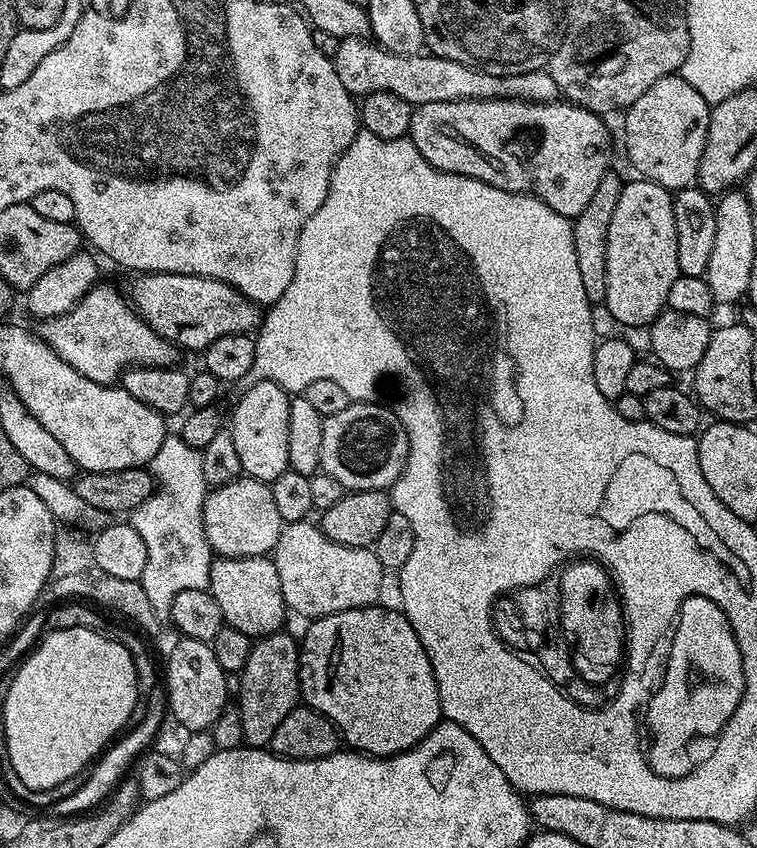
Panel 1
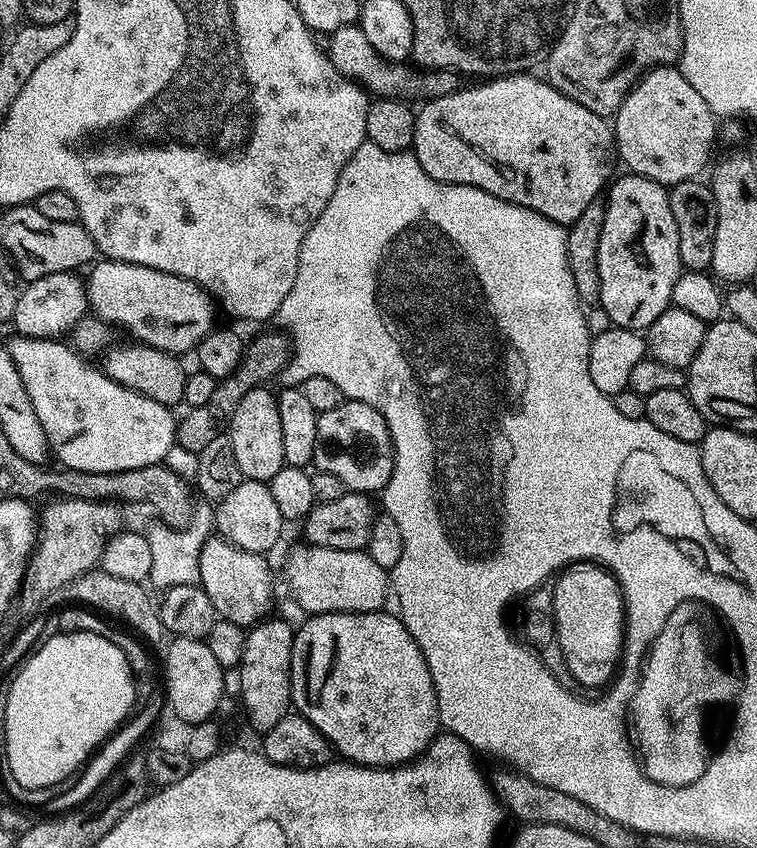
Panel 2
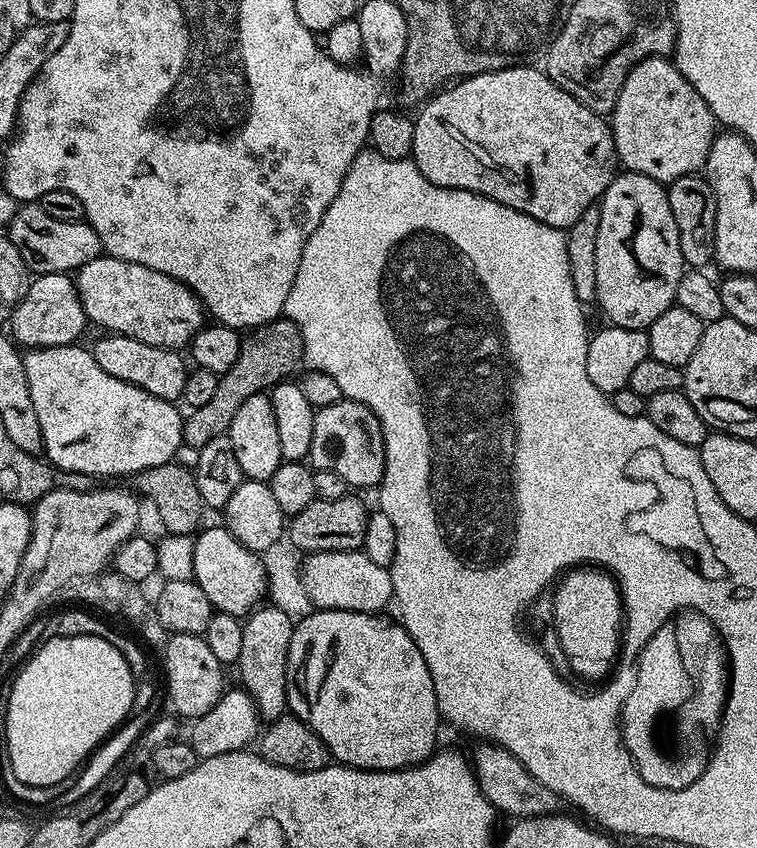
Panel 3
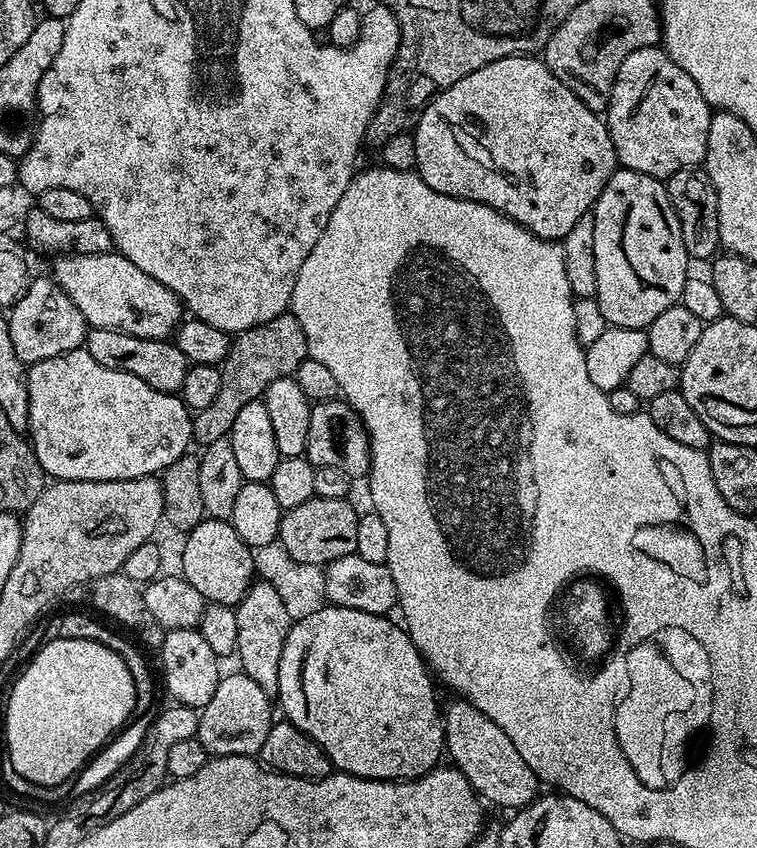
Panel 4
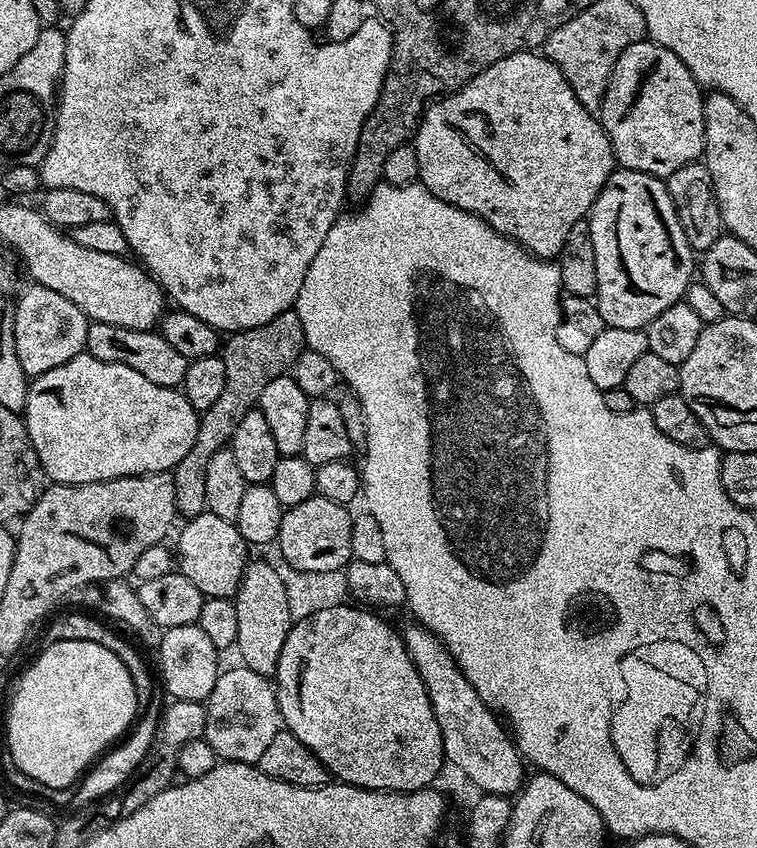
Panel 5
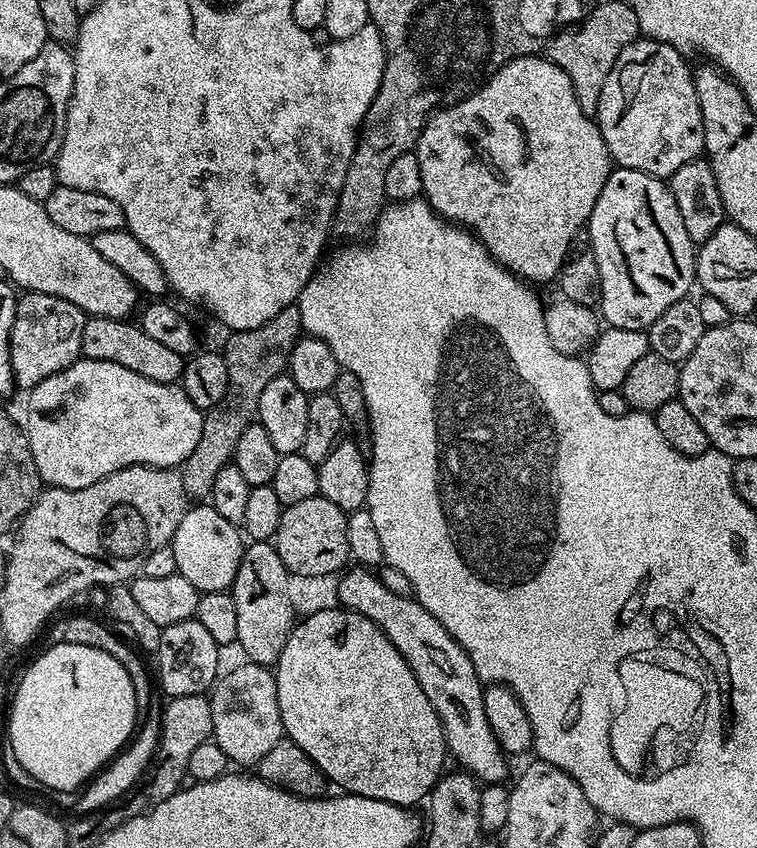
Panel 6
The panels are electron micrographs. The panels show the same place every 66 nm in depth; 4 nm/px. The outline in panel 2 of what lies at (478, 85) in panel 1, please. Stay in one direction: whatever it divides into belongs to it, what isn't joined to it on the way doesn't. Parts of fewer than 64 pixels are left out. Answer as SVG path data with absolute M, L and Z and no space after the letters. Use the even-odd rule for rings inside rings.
M359 23L342 26L342 30L334 30L331 33L330 46L327 53L329 62L334 66L334 70L336 70L338 74L352 81L353 85L360 87L361 84L366 91L373 92L371 95L376 98L402 100L405 102L413 102L412 100L427 102L434 98L453 95L458 88L458 83L456 84L456 80L458 80L457 73L447 70L421 70L411 63L393 62L387 60L384 56L380 56L378 50L374 50L374 46L370 46L370 42L366 38L364 31L360 29Z

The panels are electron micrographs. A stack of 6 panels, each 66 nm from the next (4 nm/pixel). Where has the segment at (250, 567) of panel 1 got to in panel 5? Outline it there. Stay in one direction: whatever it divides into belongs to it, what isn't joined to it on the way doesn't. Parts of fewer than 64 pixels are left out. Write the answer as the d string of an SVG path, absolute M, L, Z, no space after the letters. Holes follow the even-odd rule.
M205 511L202 514L193 516L183 521L184 529L180 532L180 552L178 548L178 570L186 578L190 578L190 582L194 582L194 586L198 586L198 590L207 598L232 598L235 597L236 591L240 588L240 583L244 577L244 570L250 563L250 546L242 538L242 534L236 529L235 523L226 518L218 518L218 514Z

